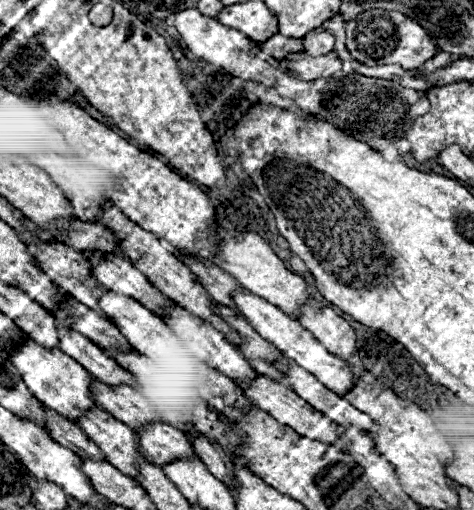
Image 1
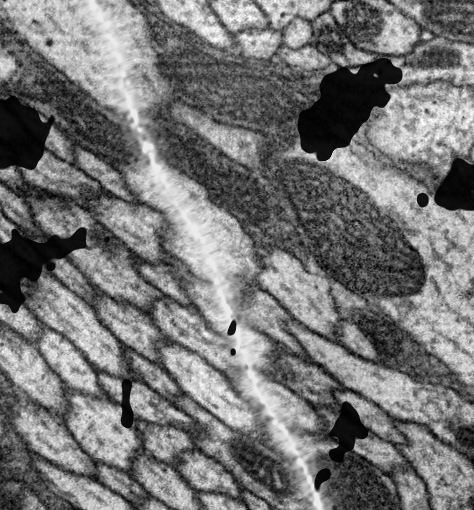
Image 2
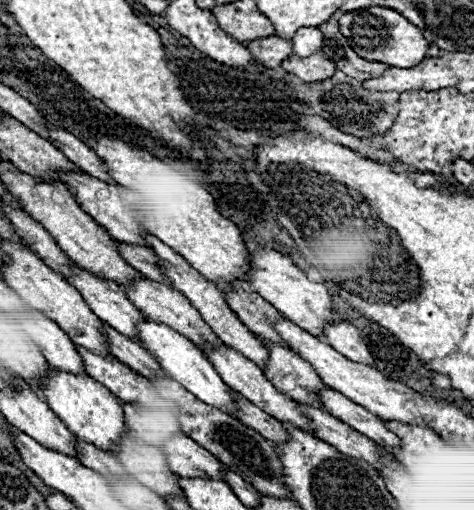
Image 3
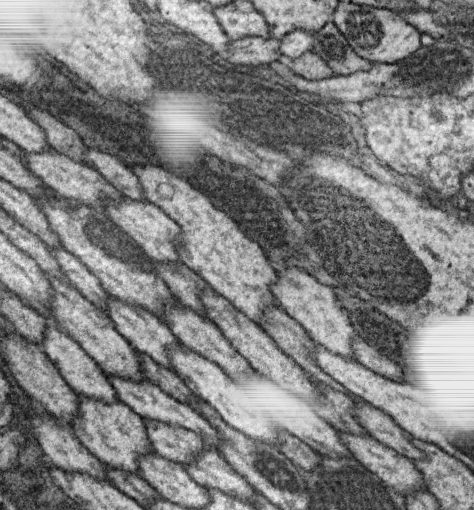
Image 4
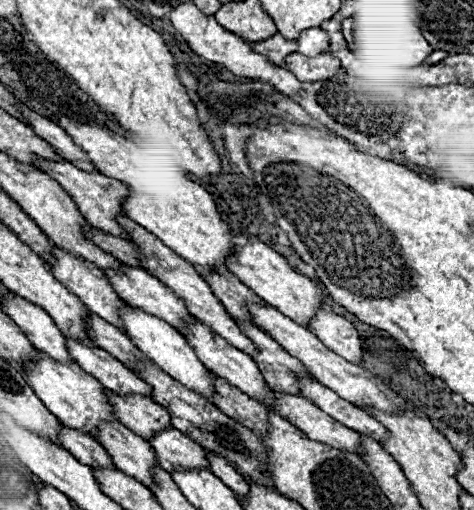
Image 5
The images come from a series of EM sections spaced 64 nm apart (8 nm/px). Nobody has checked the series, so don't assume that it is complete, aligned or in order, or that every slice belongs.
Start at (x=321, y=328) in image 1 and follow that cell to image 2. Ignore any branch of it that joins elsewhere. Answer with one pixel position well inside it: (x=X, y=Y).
(x=352, y=337)

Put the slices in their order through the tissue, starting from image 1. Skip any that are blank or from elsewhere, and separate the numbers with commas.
1, 5, 3, 2, 4

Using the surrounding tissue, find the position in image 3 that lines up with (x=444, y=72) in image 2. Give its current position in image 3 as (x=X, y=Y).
(x=448, y=81)

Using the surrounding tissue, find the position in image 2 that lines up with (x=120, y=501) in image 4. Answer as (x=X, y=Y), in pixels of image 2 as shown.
(x=124, y=509)

